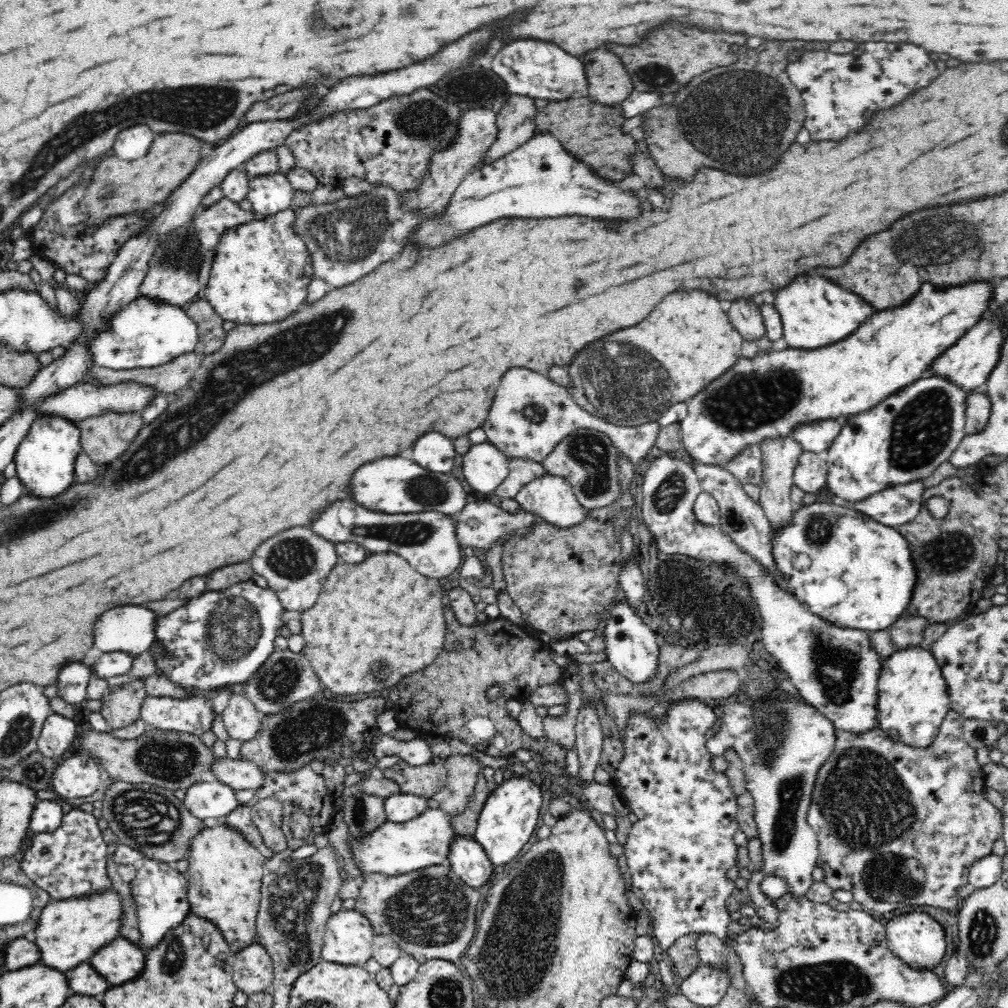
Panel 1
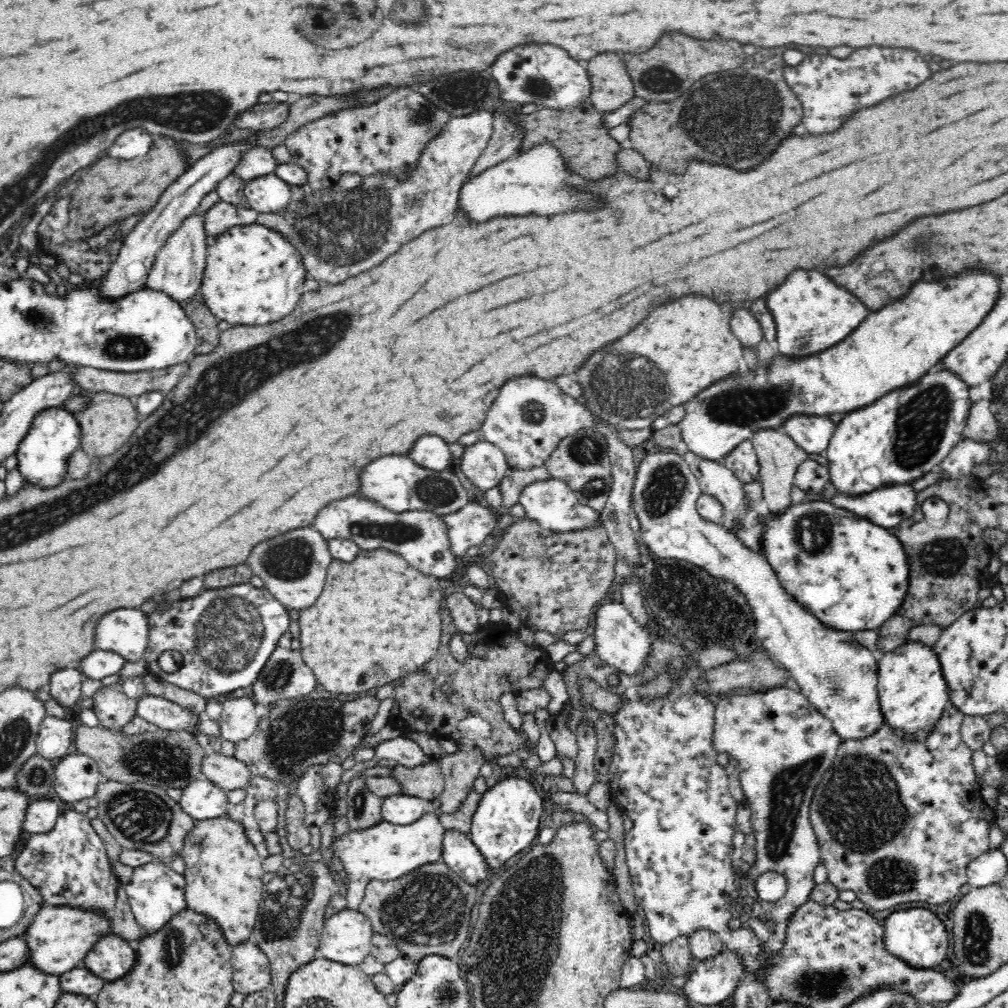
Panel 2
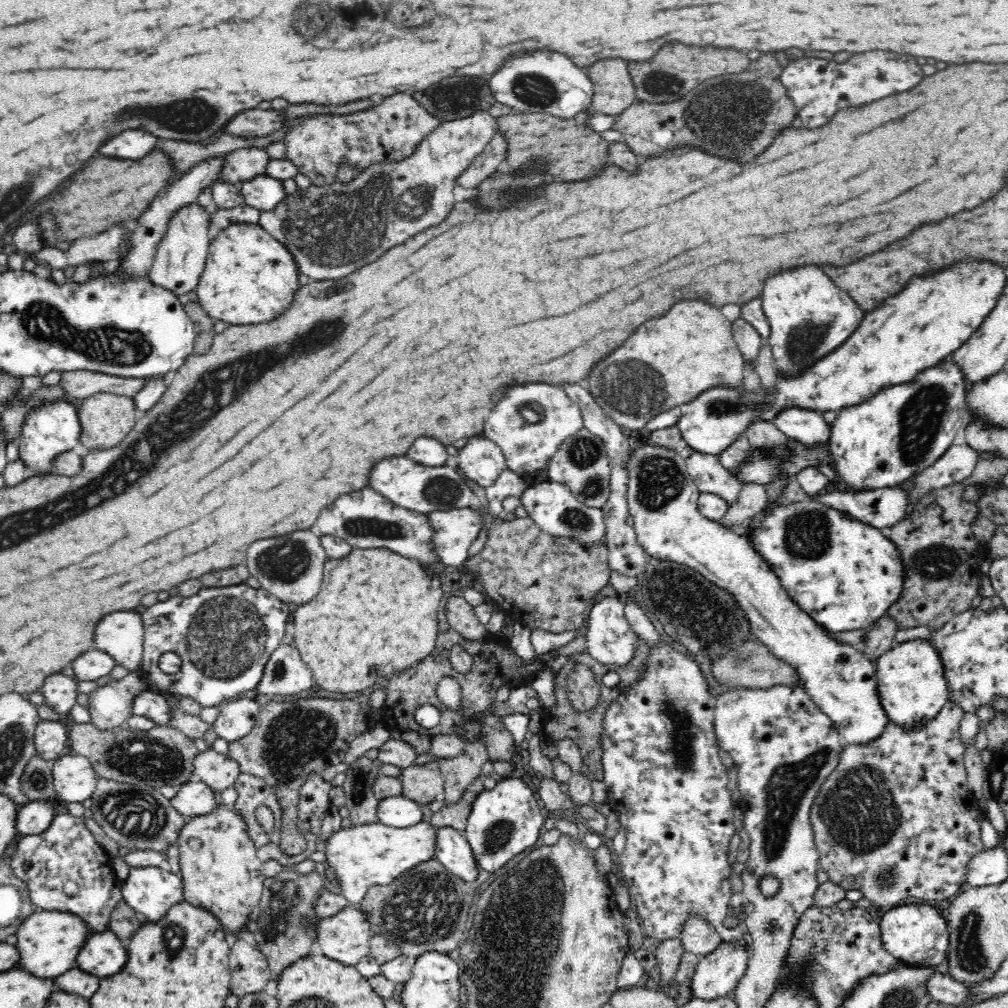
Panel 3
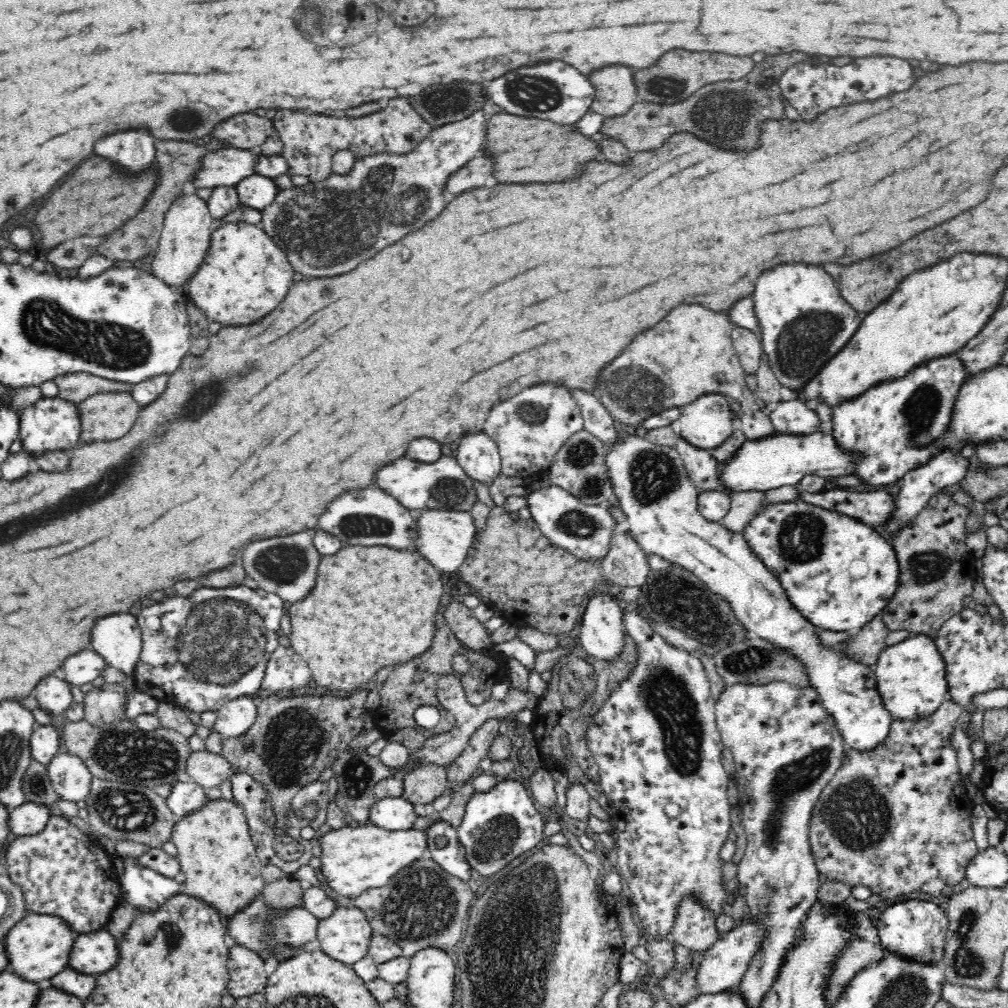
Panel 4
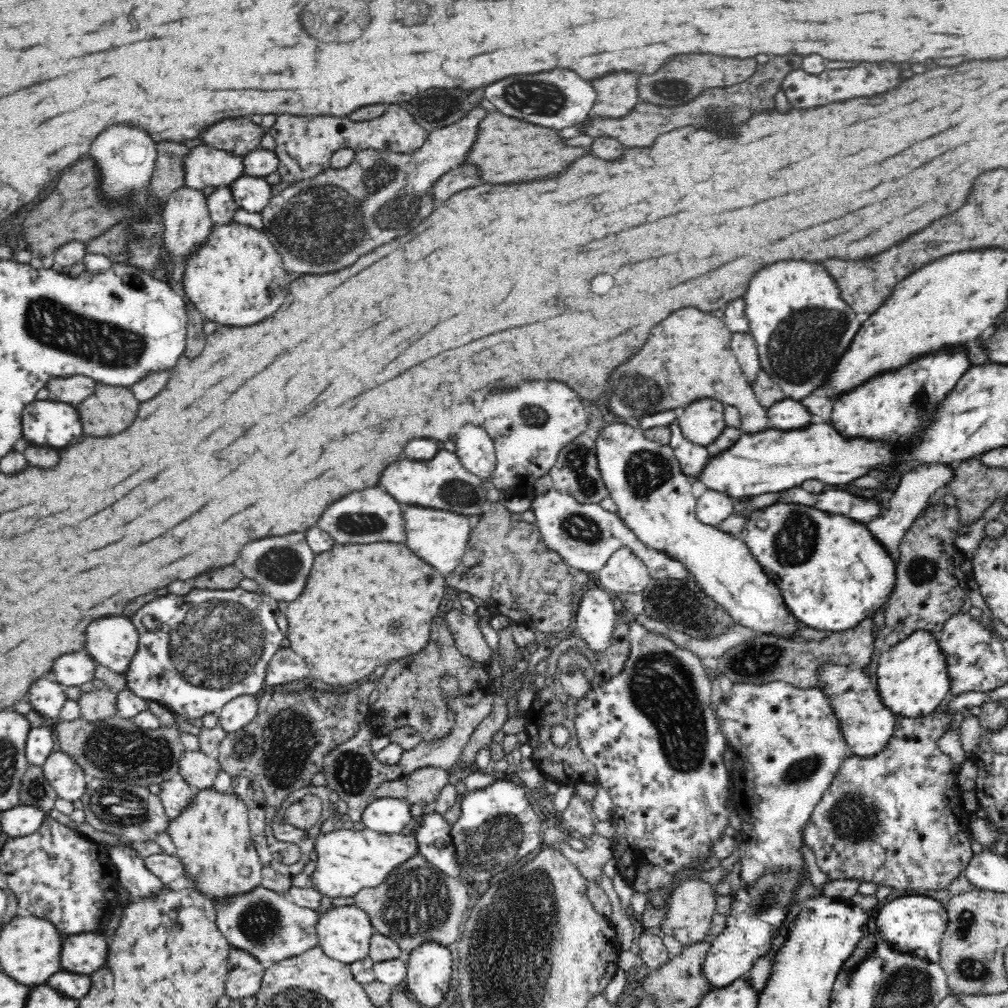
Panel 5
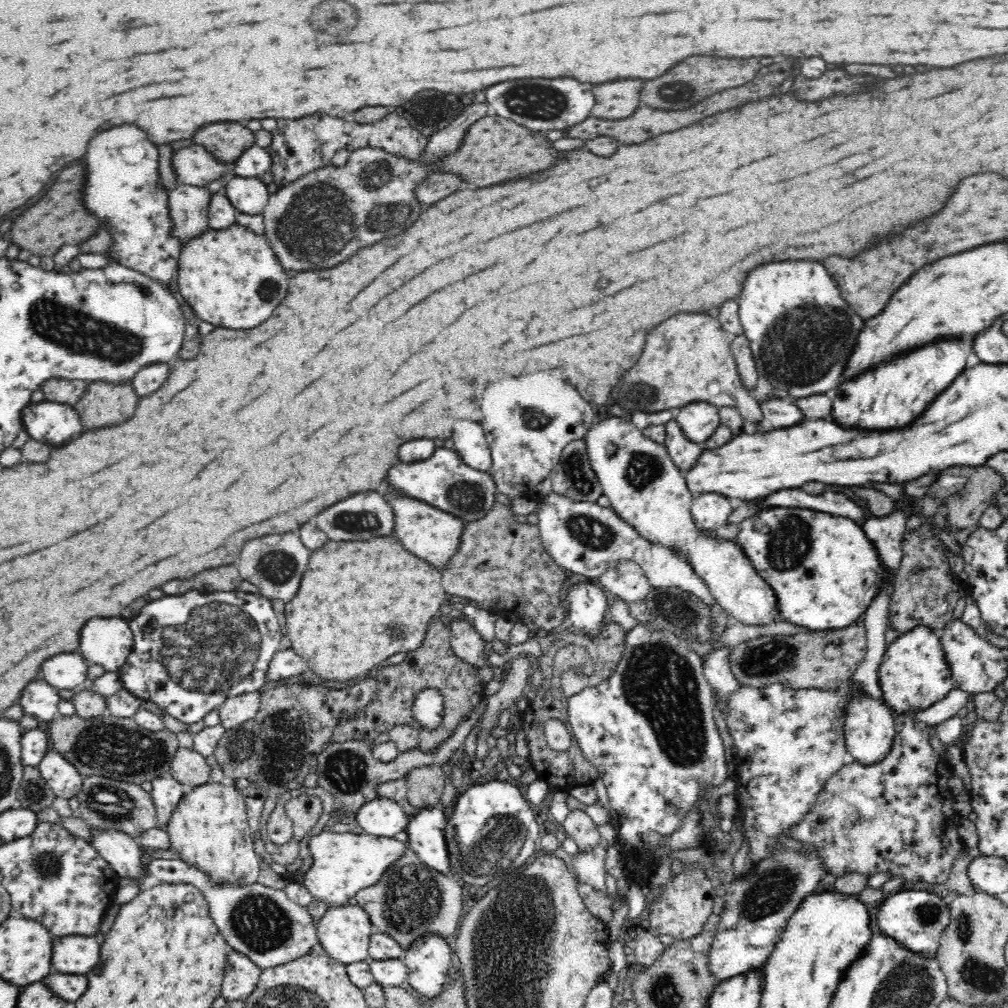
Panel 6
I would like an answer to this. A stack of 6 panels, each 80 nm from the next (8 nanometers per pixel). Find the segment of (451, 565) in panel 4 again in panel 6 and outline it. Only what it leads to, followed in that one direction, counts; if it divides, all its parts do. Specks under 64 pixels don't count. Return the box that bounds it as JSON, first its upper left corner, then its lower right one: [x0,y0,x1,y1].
[383,486,466,570]

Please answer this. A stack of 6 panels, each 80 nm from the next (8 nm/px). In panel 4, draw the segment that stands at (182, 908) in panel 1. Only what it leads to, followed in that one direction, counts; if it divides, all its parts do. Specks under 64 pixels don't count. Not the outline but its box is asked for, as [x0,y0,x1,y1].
[118,858,180,910]

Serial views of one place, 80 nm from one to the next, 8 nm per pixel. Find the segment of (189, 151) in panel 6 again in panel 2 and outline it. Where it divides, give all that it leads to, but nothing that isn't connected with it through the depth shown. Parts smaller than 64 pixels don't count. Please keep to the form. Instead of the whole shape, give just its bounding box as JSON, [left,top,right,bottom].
[233,146,277,182]

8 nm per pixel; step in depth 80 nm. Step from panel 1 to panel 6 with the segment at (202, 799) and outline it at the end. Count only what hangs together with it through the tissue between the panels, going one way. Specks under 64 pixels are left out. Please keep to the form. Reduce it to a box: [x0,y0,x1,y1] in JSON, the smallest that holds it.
[150,776,187,830]

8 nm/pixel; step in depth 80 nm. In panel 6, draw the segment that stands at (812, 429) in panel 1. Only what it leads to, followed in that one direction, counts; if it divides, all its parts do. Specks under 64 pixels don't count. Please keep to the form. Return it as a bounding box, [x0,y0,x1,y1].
[759,398,805,429]

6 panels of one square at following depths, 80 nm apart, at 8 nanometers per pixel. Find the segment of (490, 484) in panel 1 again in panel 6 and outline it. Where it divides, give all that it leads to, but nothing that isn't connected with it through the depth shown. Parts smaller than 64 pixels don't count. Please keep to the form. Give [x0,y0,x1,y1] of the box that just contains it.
[452,420,491,472]

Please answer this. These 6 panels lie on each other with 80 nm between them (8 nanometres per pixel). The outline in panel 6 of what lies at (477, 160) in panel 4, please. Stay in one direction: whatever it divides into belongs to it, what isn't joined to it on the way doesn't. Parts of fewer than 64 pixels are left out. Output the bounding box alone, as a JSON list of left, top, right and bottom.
[414,172,462,204]

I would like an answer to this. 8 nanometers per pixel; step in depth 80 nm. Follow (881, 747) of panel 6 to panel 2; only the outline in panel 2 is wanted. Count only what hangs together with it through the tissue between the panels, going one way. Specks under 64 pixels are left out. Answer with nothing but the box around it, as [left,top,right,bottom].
[631,446,884,741]

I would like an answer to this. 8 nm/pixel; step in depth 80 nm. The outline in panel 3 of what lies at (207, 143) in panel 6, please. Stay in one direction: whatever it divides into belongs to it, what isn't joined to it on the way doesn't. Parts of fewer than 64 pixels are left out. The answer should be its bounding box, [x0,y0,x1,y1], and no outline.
[224,110,283,138]

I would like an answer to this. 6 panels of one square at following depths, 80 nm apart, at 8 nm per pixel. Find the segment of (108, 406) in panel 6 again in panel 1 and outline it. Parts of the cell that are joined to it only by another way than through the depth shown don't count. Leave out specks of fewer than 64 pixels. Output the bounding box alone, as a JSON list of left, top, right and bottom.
[76,412,142,462]

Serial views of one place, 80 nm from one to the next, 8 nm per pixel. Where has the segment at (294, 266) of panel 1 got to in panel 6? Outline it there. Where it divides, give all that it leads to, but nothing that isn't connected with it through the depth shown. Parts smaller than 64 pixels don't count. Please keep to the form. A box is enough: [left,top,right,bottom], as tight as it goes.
[177,223,288,330]

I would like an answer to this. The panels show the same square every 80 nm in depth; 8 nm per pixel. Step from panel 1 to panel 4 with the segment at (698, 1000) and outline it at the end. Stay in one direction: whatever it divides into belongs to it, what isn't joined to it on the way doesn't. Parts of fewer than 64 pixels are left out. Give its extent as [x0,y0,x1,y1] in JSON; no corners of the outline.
[696,912,766,994]

